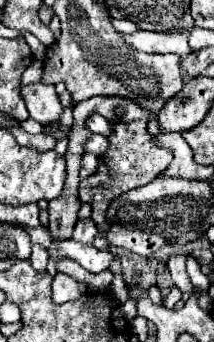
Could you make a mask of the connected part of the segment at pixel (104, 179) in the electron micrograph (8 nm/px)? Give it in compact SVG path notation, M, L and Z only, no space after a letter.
M116 122L112 126L114 134L108 138L110 150L100 158L96 174L80 182L80 200L92 204L92 220L100 230L106 230L106 208L116 196L148 184L172 162L172 152L158 148L154 138L146 132L146 122Z

